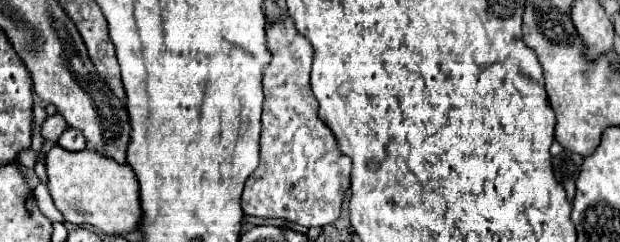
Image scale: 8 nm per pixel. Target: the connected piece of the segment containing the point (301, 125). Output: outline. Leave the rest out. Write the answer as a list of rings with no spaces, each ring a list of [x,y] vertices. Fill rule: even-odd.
[[[286,16],[282,22],[266,26],[266,48],[276,52],[262,76],[264,88],[264,116],[262,116],[262,140],[260,140],[260,166],[246,180],[242,194],[242,210],[248,216],[258,218],[284,218],[302,226],[326,226],[332,224],[342,210],[344,194],[350,188],[352,160],[338,150],[332,130],[318,118],[318,102],[310,90],[310,66],[312,46],[298,34],[294,20]]]

